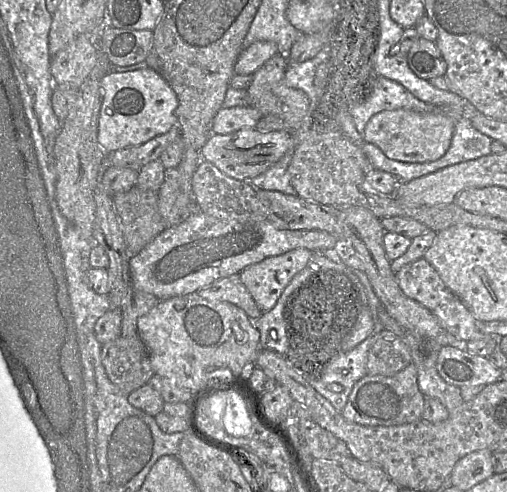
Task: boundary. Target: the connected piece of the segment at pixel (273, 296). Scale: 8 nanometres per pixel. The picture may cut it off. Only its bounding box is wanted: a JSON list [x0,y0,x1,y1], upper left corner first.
[239,249,312,313]

